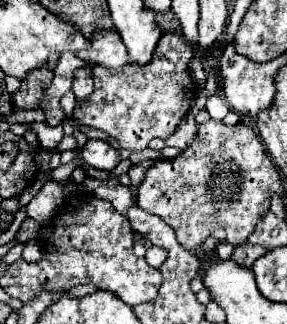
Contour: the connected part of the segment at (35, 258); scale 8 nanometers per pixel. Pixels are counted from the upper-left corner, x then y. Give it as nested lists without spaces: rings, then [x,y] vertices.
[[[27,243],[22,251],[21,258],[28,262],[38,262],[44,255],[44,247],[40,243]]]

